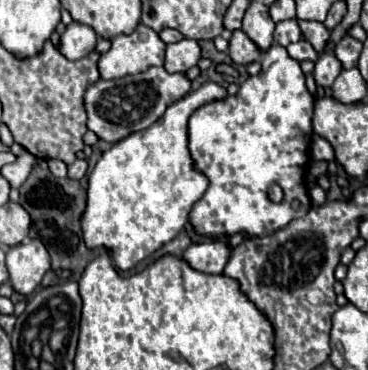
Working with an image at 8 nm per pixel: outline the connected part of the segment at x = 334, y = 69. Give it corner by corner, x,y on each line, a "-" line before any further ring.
327,50
327,52
323,52
323,54
317,58
313,76
315,76
315,82
317,82
319,86
329,88
329,86
335,82
335,78
339,76
341,70
343,70
343,66
339,64
337,56

